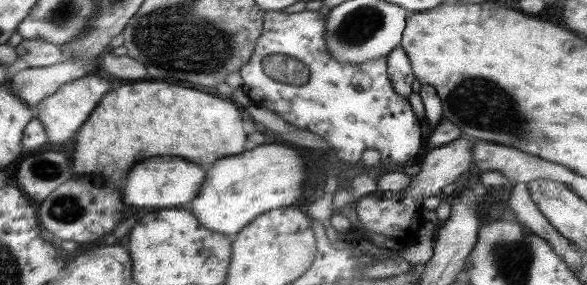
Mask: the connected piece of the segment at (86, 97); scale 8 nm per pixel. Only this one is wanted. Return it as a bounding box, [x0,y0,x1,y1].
[35,74,111,143]

